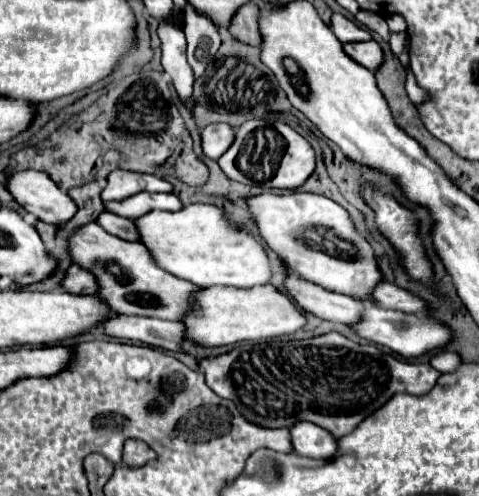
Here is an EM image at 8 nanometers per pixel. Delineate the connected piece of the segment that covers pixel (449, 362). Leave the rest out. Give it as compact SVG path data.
M439 351L437 355L431 357L429 363L431 363L437 371L441 371L441 373L451 373L451 371L455 371L455 369L461 365L461 359L459 359L459 355L453 353L453 351Z

